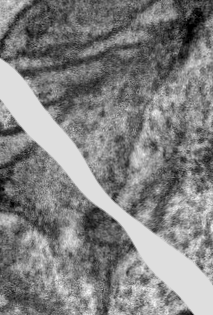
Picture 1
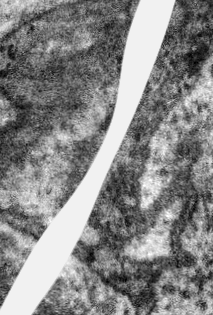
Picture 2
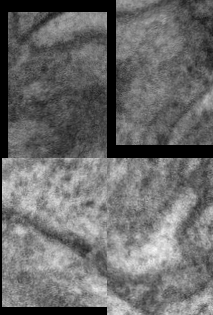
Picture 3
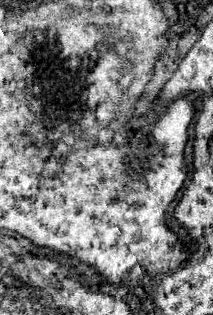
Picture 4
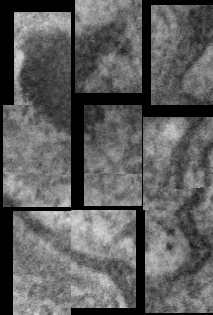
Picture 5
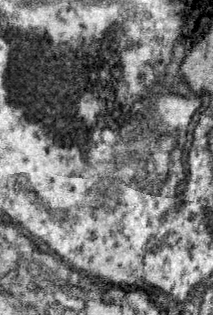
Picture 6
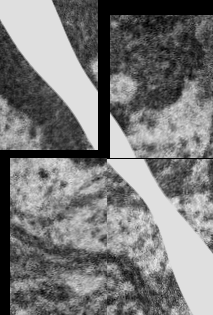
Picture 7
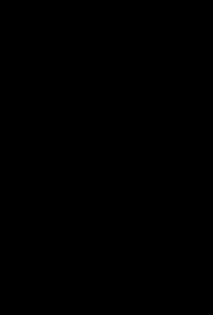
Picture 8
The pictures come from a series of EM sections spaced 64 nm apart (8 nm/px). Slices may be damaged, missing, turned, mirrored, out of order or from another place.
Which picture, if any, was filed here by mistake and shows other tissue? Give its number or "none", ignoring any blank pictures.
none

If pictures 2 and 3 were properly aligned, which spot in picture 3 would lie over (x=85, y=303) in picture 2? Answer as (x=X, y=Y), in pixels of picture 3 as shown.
(x=75, y=291)

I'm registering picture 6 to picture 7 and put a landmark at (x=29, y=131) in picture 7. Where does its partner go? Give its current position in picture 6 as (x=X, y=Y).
(x=43, y=149)

